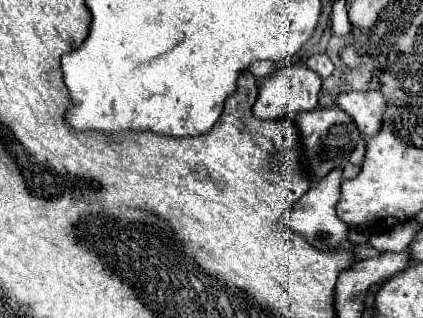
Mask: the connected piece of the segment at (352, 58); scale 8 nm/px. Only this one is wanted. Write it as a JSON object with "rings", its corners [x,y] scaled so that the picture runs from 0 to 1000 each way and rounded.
{"rings":[[[832,132],[818,138],[818,145],[809,151],[809,164],[804,164],[804,189],[809,189],[809,201],[813,201],[818,214],[827,214],[827,220],[851,214],[851,201],[856,201],[856,176],[846,170],[846,157],[842,157],[842,145],[837,145]]]}

